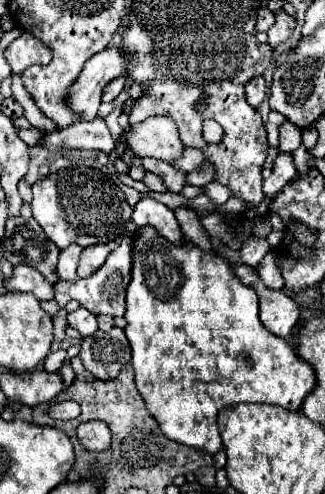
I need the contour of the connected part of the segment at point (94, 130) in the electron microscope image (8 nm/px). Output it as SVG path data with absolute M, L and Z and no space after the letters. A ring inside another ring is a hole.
M93 118L89 122L77 122L67 130L55 130L45 134L45 148L59 152L61 148L81 148L81 150L103 150L111 152L115 140L103 118Z

